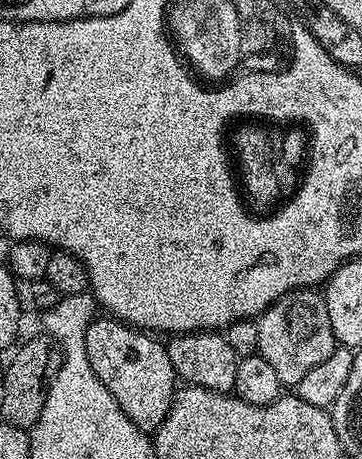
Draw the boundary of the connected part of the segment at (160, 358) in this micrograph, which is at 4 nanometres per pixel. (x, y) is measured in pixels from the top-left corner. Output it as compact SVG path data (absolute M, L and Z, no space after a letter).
M113 316L102 317L106 318L98 318L95 322L93 319L86 323L84 344L88 348L88 361L92 364L92 372L96 372L96 376L100 376L100 384L104 384L104 388L108 388L108 392L112 392L112 400L116 400L116 404L120 404L124 416L128 416L128 420L132 420L132 424L136 424L136 428L147 432L156 431L174 403L176 393L176 385L174 386L176 375L172 368L172 360L168 360L166 347L161 341L158 343L154 339L157 337Z

